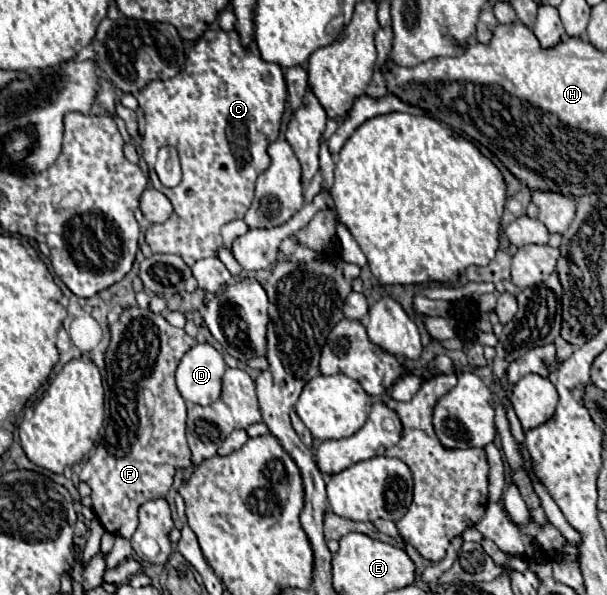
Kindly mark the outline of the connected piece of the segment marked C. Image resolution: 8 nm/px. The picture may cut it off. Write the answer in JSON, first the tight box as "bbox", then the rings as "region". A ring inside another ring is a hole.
{"bbox":[138,29,288,267],"region":[[[208,29],[198,43],[190,47],[184,71],[164,81],[164,85],[160,85],[160,81],[152,81],[140,91],[138,103],[146,119],[146,133],[140,143],[142,159],[148,163],[154,189],[162,191],[174,205],[174,215],[166,223],[146,229],[146,243],[150,245],[152,253],[180,255],[188,267],[192,267],[198,259],[218,257],[218,249],[224,247],[220,229],[226,223],[246,215],[254,199],[256,177],[270,165],[266,149],[278,139],[286,97],[288,93],[282,67],[276,63],[266,63],[258,53],[256,43],[252,43],[250,49],[244,49],[236,31],[226,33],[222,29]],[[162,145],[172,145],[180,153],[182,181],[176,187],[164,187],[154,171],[156,153]]]}

